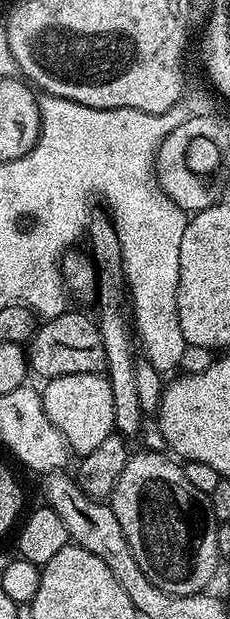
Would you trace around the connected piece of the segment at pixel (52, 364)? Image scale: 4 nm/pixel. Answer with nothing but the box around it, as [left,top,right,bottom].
[25,310,107,381]

